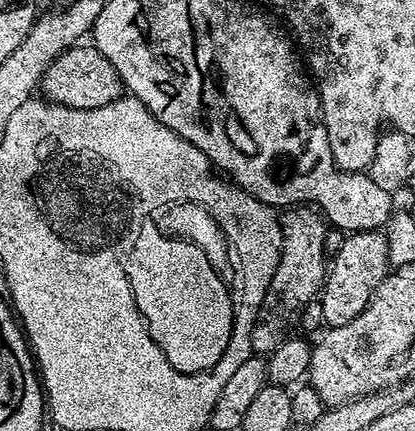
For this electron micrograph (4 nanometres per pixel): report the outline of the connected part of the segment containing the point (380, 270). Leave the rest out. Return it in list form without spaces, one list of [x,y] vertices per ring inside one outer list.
[[[383,231],[354,232],[343,237],[344,240],[331,257],[324,277],[324,286],[320,290],[318,305],[320,316],[328,328],[346,326],[370,302],[376,287],[383,282],[390,271],[388,262],[388,238]]]

